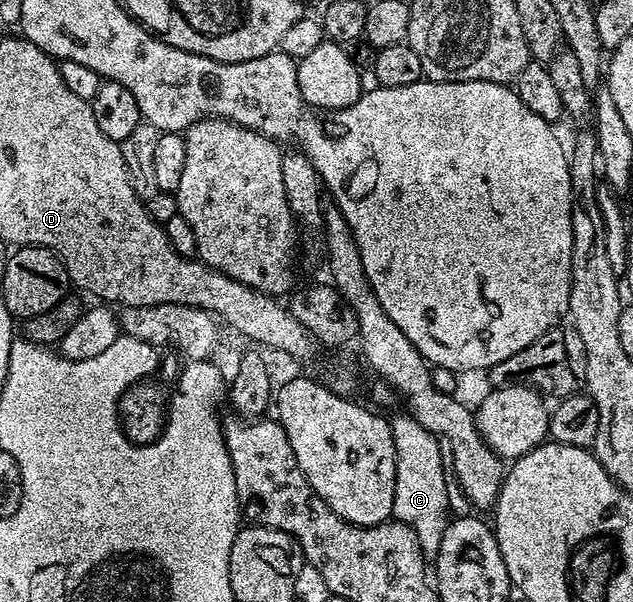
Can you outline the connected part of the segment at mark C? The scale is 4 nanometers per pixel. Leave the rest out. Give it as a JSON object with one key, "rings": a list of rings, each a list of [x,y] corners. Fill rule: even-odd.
{"rings":[[[401,415],[396,418],[393,416],[390,424],[394,435],[394,451],[396,452],[396,482],[394,483],[392,517],[406,523],[406,527],[410,527],[410,531],[414,531],[414,535],[418,535],[418,547],[422,547],[425,558],[434,559],[438,555],[442,535],[446,535],[446,527],[450,520],[448,507],[450,477],[446,472],[446,453],[442,448],[441,440],[436,434],[431,433],[421,421]]]}

